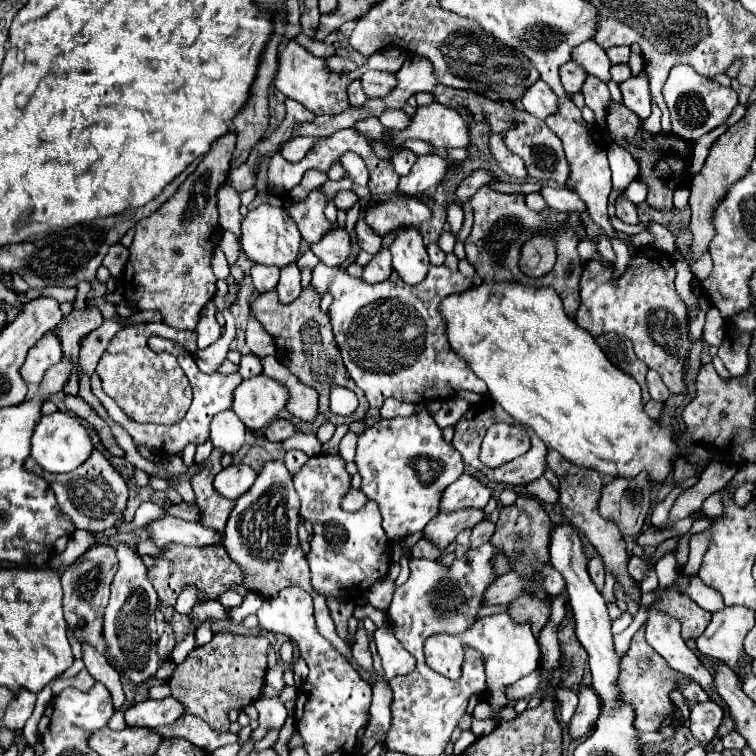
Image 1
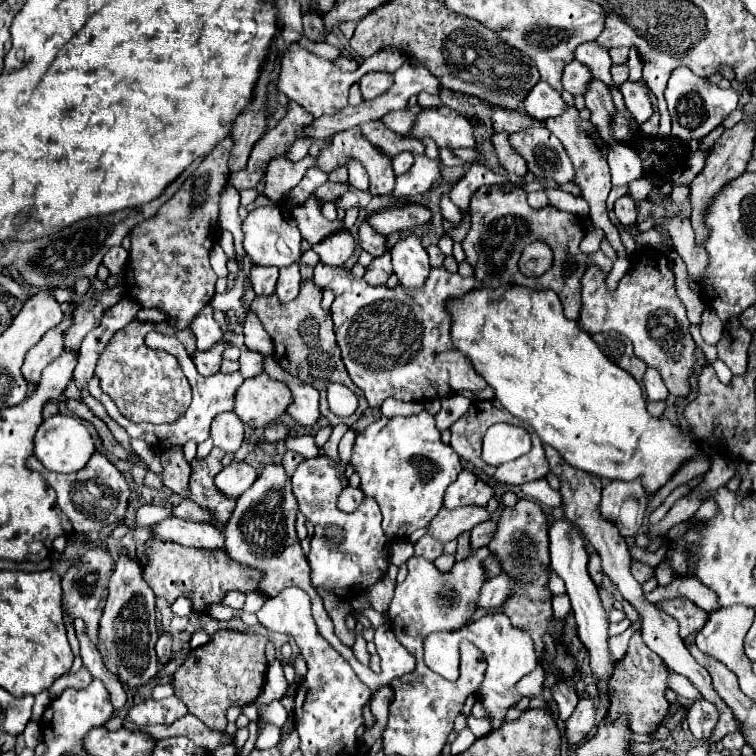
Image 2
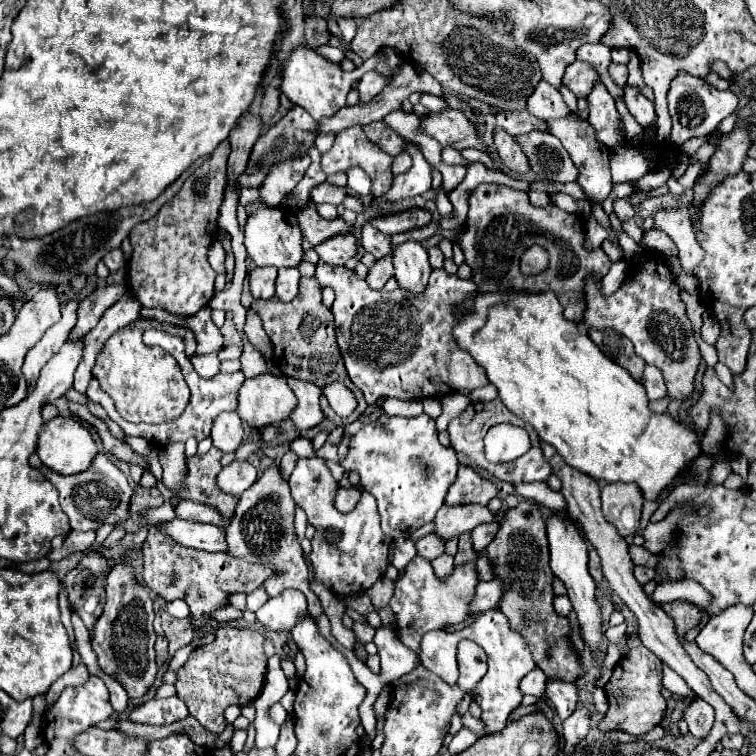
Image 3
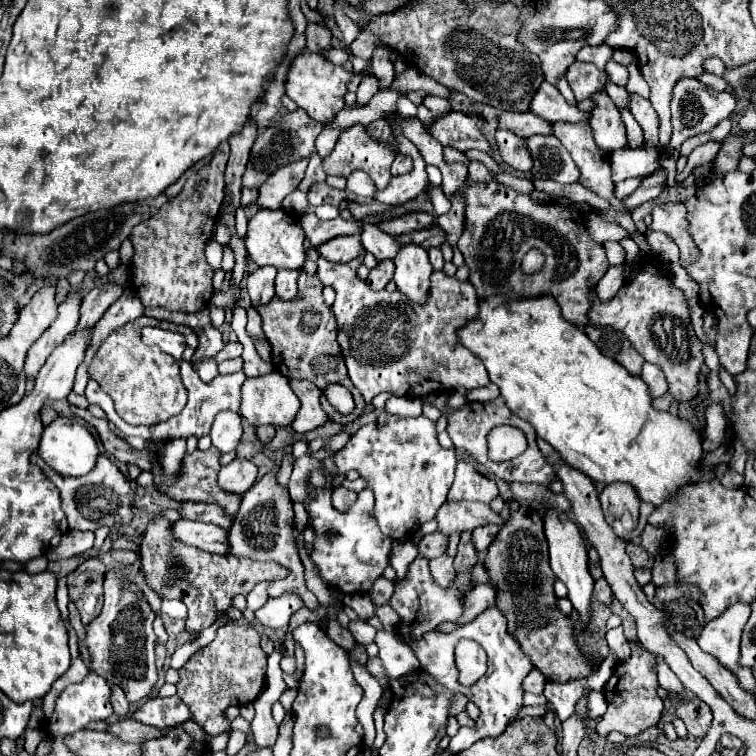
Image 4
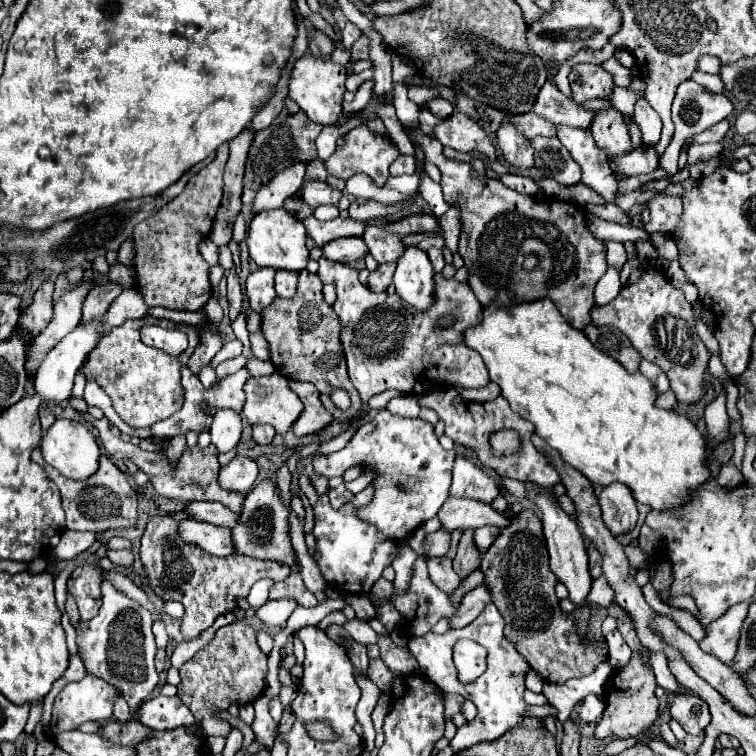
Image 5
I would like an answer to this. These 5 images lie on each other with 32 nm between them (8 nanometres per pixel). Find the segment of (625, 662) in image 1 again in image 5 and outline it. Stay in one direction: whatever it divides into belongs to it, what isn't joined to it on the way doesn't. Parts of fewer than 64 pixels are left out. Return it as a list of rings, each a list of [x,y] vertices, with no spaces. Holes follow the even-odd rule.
[[[632,652],[630,662],[624,668],[618,668],[612,678],[606,682],[604,698],[606,698],[606,710],[602,720],[596,724],[596,738],[608,738],[616,734],[618,738],[632,738],[644,732],[654,724],[654,720],[660,714],[660,700],[654,694],[656,690],[656,676],[652,672],[652,666],[648,662],[648,654]]]

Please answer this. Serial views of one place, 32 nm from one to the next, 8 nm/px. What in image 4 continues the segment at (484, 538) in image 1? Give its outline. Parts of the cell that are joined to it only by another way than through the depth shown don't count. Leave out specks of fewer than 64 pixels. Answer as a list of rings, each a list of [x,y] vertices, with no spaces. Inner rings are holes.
[[[488,524],[488,526],[478,526],[472,532],[472,542],[474,542],[474,546],[476,546],[476,550],[478,550],[480,556],[488,550],[488,544],[496,538],[498,530],[500,530],[498,524]]]

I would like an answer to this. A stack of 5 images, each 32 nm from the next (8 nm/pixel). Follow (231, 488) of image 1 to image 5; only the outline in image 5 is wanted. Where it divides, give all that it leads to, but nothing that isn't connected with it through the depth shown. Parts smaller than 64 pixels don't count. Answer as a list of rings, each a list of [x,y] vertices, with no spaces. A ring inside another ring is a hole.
[[[236,456],[228,466],[224,466],[220,470],[220,486],[224,490],[232,490],[232,492],[250,492],[254,482],[258,476],[258,466],[254,460],[244,458],[244,456]]]

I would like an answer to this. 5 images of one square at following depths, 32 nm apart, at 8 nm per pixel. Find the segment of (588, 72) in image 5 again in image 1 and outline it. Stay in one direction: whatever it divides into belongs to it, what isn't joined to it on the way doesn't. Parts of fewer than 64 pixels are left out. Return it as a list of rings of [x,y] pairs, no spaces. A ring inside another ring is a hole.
[[[566,62],[560,66],[560,80],[568,94],[580,92],[580,88],[584,84],[584,76],[586,76],[584,68],[580,68],[576,62]]]

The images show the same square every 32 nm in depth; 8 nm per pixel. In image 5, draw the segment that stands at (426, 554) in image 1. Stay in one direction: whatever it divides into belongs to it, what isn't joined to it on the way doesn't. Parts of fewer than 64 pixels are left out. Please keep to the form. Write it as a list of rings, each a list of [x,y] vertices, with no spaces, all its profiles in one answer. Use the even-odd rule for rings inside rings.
[[[438,530],[430,536],[426,536],[426,540],[424,540],[424,552],[428,558],[444,556],[448,552],[448,546],[450,546],[450,534],[444,530]]]

